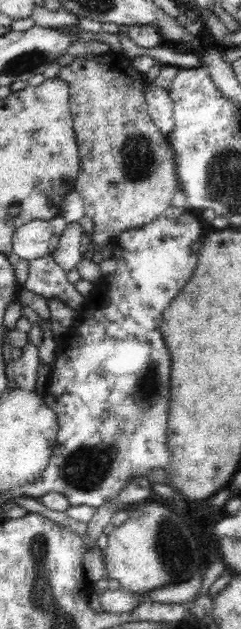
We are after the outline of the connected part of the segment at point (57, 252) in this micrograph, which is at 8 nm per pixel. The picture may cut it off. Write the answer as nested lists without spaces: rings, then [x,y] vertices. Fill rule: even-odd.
[[[79,222],[60,223],[62,229],[57,248],[51,253],[60,268],[68,273],[76,268],[77,263],[82,257],[80,245],[83,243],[82,235],[84,230]]]

